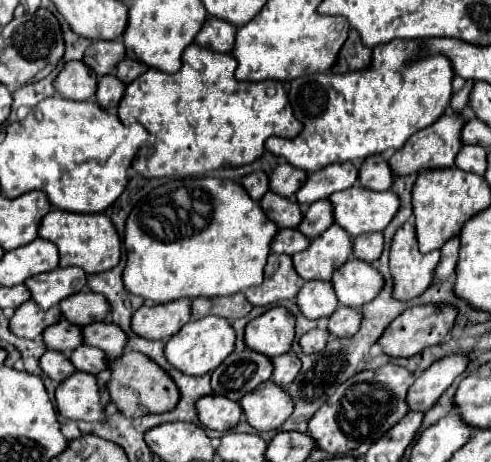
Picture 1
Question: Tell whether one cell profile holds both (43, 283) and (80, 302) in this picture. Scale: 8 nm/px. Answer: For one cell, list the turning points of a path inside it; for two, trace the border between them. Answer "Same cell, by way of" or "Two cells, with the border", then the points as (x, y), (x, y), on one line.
Two cells, with the border (59, 306), (60, 302), (62, 300), (65, 300), (67, 297), (73, 296), (75, 293), (80, 293), (81, 291), (88, 290)

